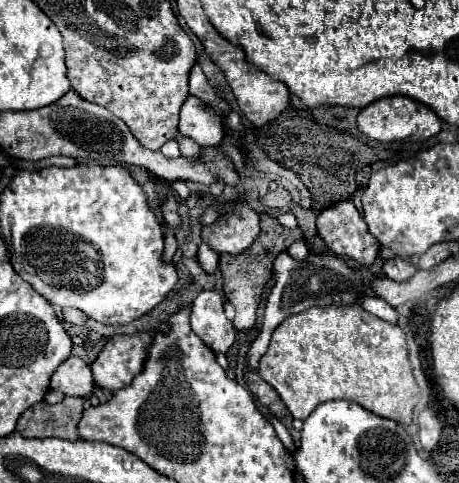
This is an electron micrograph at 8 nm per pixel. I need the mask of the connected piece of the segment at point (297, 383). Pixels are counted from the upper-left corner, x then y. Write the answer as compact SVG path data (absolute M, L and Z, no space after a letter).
M361 306L309 308L301 314L291 316L273 332L271 344L263 354L263 358L259 360L259 374L279 392L287 410L293 414L293 418L299 420L305 420L323 402L351 400L377 416L391 418L399 424L409 426L413 408L419 402L419 386L415 382L413 368L409 362L405 332L399 326L393 326L369 314Z

